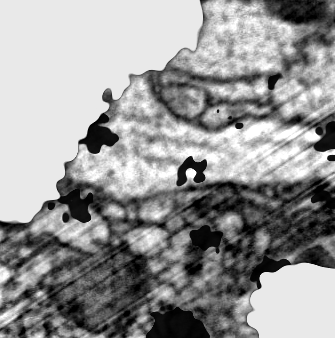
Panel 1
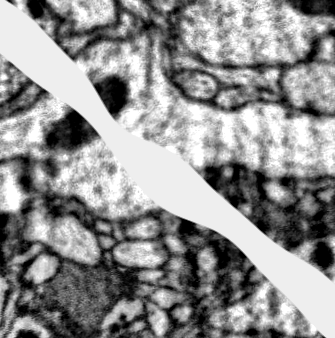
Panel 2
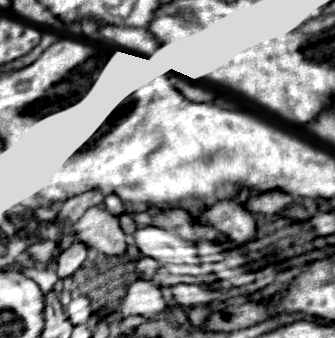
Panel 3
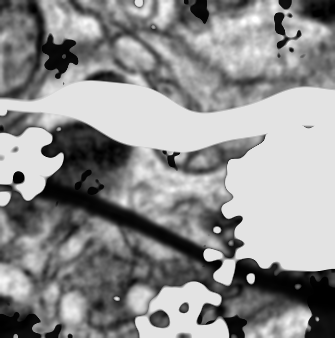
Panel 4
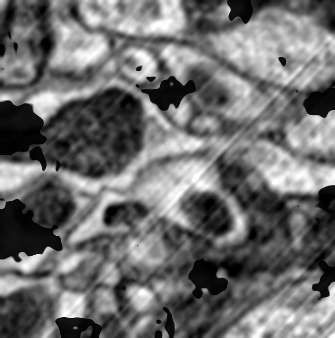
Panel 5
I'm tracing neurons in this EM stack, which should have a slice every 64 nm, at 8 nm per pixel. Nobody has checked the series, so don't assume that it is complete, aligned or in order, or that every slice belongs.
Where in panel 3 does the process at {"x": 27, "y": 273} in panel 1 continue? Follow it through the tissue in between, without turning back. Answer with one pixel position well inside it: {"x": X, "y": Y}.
{"x": 69, "y": 262}

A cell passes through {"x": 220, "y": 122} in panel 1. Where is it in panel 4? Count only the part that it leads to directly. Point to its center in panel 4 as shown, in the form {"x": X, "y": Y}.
{"x": 206, "y": 159}

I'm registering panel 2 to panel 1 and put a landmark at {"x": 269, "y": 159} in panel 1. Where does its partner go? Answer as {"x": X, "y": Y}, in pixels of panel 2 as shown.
{"x": 280, "y": 145}

